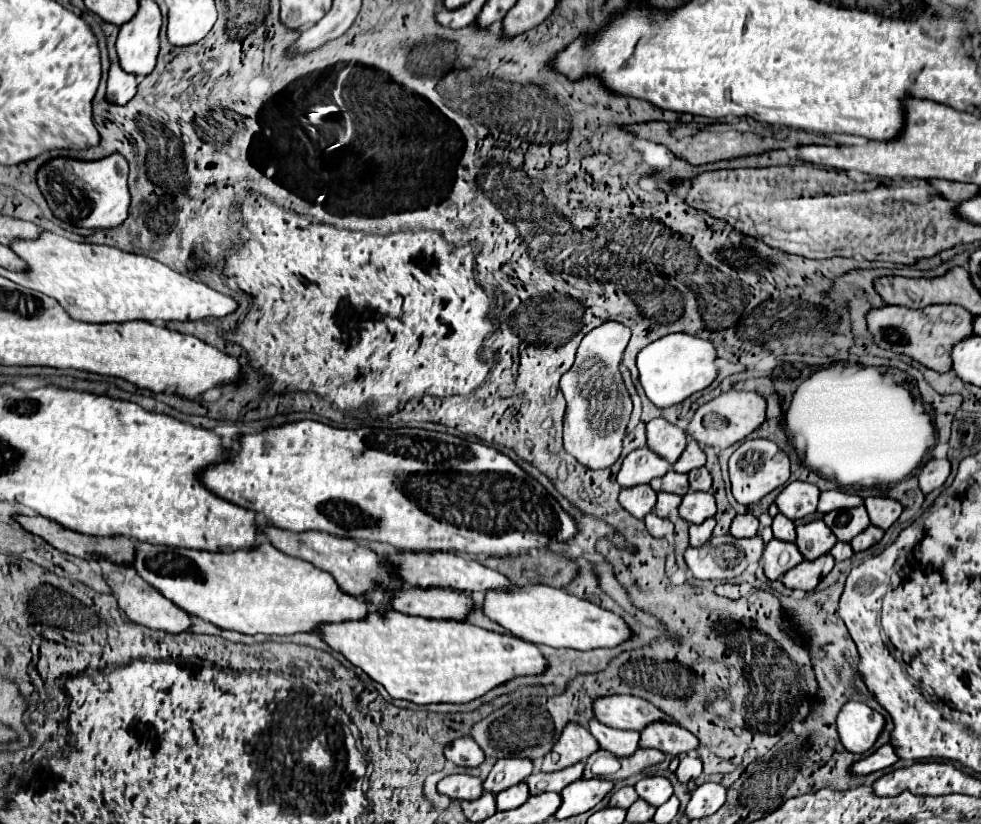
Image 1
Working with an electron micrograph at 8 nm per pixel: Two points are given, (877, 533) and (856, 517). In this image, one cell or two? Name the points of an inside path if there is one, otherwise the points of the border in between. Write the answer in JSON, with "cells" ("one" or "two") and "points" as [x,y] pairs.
{"cells":"two","points":[[850,543],[850,541],[854,537],[857,537],[860,533],[863,533],[864,529],[867,529],[871,524]]}

